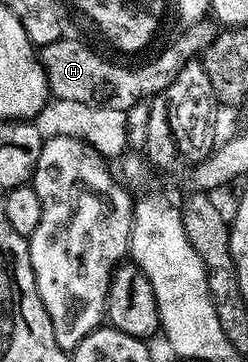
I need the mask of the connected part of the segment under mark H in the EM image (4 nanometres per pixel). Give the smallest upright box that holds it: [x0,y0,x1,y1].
[39,18,218,113]

